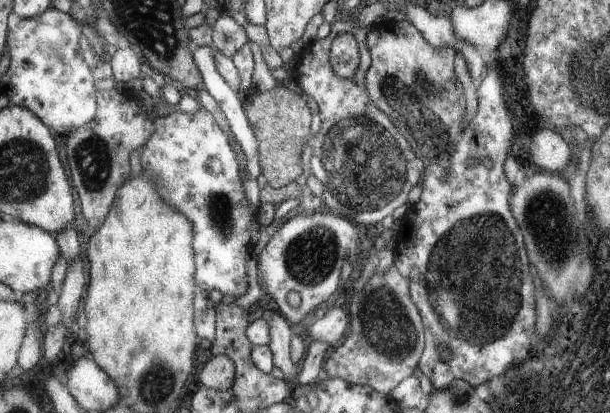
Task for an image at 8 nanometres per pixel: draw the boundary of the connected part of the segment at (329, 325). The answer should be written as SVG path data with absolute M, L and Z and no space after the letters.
M327 306L324 316L315 319L308 327L308 342L324 341L324 343L335 343L350 329L349 312L340 308Z

